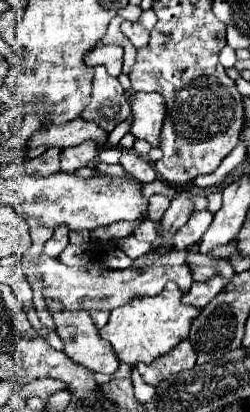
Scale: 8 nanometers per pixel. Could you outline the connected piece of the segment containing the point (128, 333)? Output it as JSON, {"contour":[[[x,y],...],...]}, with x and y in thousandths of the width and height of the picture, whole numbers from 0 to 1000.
{"contour":[[[672,684],[656,704],[624,718],[528,723],[512,738],[440,757],[440,777],[400,796],[400,820],[440,830],[464,869],[512,888],[552,879],[600,883],[616,869],[672,859],[720,825],[752,820],[752,801],[792,752],[776,743],[736,743],[728,714],[696,684]]]}

